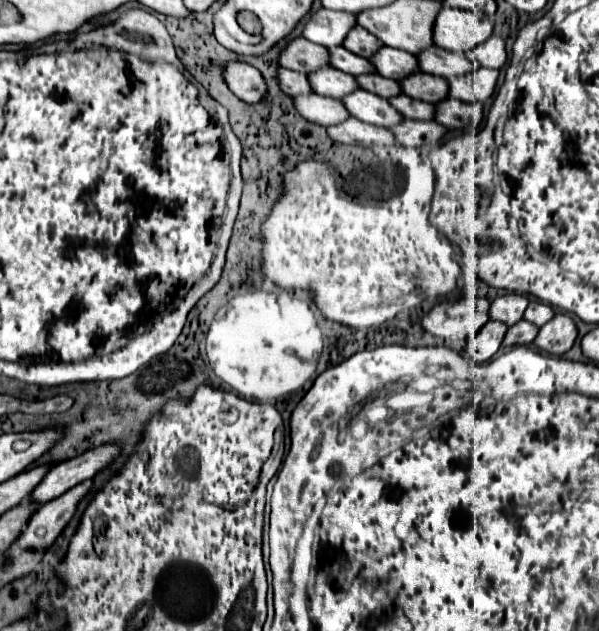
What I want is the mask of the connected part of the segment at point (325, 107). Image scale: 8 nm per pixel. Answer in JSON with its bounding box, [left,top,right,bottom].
[292,93,350,127]

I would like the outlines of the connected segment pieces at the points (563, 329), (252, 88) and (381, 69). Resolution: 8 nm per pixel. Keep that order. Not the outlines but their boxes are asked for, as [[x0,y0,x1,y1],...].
[[534,313,576,355],[222,61,266,103],[370,47,418,81]]

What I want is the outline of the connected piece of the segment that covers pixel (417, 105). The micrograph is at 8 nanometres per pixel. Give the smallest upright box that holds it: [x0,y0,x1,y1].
[388,95,434,121]

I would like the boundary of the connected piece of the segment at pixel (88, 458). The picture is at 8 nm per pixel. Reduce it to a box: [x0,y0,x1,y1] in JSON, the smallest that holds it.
[28,445,120,505]

